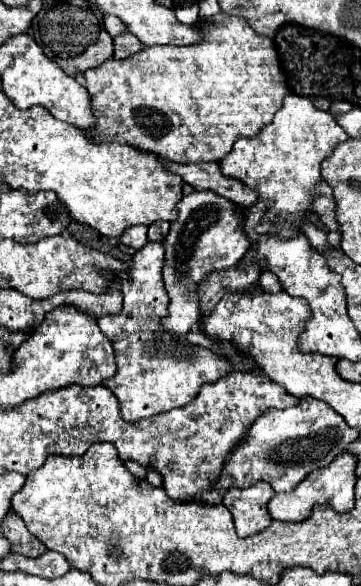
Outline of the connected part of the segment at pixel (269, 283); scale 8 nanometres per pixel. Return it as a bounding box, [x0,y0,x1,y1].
[258,271,280,293]

